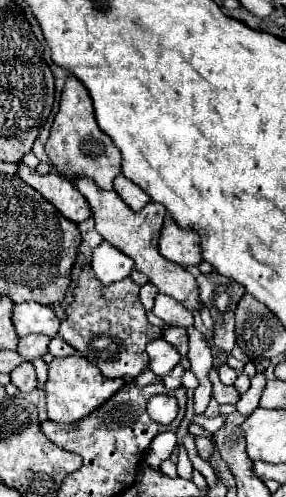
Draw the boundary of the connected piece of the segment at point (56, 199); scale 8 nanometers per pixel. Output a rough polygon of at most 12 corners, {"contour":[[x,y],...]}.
{"contour":[[20,163],[18,177],[70,221],[92,215],[84,195],[56,171]]}

